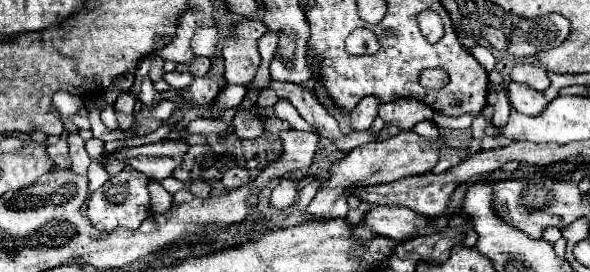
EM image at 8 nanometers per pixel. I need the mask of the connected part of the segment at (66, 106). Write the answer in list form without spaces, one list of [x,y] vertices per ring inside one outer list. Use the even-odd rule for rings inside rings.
[[[56,92],[56,94],[52,96],[52,104],[54,104],[54,108],[56,108],[58,114],[60,114],[60,120],[62,120],[62,124],[64,124],[64,132],[66,132],[68,136],[78,134],[78,126],[72,122],[72,116],[76,116],[78,110],[82,108],[82,100],[80,100],[78,96],[68,94],[68,92]]]

